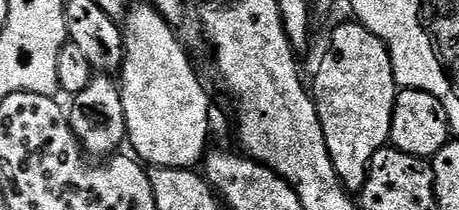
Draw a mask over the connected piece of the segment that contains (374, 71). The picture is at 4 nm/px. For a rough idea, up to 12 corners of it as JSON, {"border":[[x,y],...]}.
{"border":[[347,21],[310,82],[349,192],[389,145],[398,87],[386,44]]}

